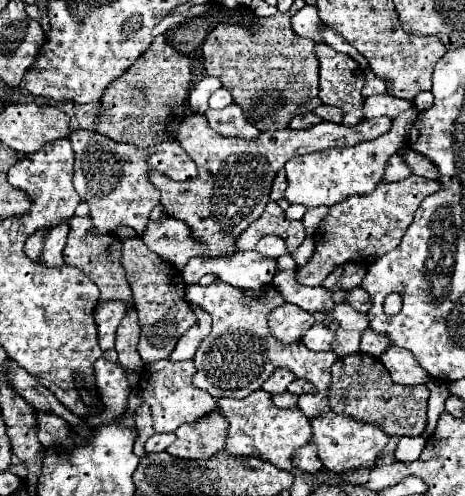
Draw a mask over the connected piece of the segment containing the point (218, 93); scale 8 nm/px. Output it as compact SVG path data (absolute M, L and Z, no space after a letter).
M225 88L215 90L211 94L211 98L209 98L209 108L225 108L229 104L233 104L233 98L231 98L231 94Z

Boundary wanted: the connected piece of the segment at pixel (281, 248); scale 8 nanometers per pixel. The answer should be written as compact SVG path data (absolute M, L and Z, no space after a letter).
M273 234L261 238L261 240L257 242L257 250L259 250L263 256L267 256L267 258L279 258L279 256L287 254L285 242L283 242L279 236L273 236Z

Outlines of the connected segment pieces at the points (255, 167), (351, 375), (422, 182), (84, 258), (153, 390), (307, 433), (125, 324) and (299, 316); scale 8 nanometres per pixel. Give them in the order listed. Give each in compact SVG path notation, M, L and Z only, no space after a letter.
M189 114L183 118L177 142L183 146L183 150L193 158L197 164L197 178L191 182L173 182L171 178L165 178L165 174L149 174L149 180L157 190L161 192L161 206L165 208L165 214L171 218L183 220L195 238L205 242L209 258L225 258L225 254L235 254L235 240L241 232L249 228L251 222L255 222L267 202L273 178L279 168L285 166L287 160L299 154L311 154L321 152L327 148L343 148L343 146L355 146L365 140L375 140L381 134L385 134L391 128L389 118L377 118L377 120L363 120L361 124L349 128L343 124L331 124L321 122L307 130L275 130L275 132L261 132L255 140L243 140L243 138L225 138L217 134L213 128L209 128L207 118L203 114Z
M369 354L343 356L333 364L329 386L329 408L339 414L349 414L359 422L377 424L389 436L421 436L427 426L427 398L429 390L425 384L403 386L395 384L389 372L383 368L379 358Z
M409 176L401 182L385 184L379 182L377 188L367 196L347 198L337 206L331 206L325 218L319 222L313 240L315 240L315 254L313 258L297 270L297 282L303 286L319 286L335 266L353 262L369 266L383 254L395 250L413 222L413 214L419 208L421 200L433 194L439 188L439 182L427 180L421 176Z
M73 216L69 220L69 238L67 238L67 246L65 246L63 256L69 266L83 270L99 286L101 300L125 300L127 304L133 304L131 288L125 280L125 270L119 264L119 256L121 256L121 240L119 238L115 238L111 234L99 236L93 232L89 218Z
M157 360L145 366L139 388L143 390L143 400L151 406L155 432L175 432L181 424L195 422L215 408L215 400L211 398L211 394L205 394L205 390L193 386L191 382L193 374L195 374L193 360L185 362Z
M257 390L255 394L249 394L243 400L219 398L217 406L229 420L229 436L227 436L227 452L229 454L257 456L257 458L263 458L294 476L313 478L313 474L301 472L299 468L295 468L291 464L293 450L297 450L299 446L307 444L307 440L311 440L311 424L299 408L293 408L293 410L277 408L265 390Z
M129 308L129 312L125 314L125 318L121 320L119 328L117 328L117 340L115 340L115 350L119 354L119 364L123 368L129 368L137 374L141 374L143 370L143 362L141 356L137 352L137 342L139 342L139 318L135 308Z
M293 304L277 306L269 314L269 330L281 344L293 344L301 340L309 326L313 326L313 314Z

